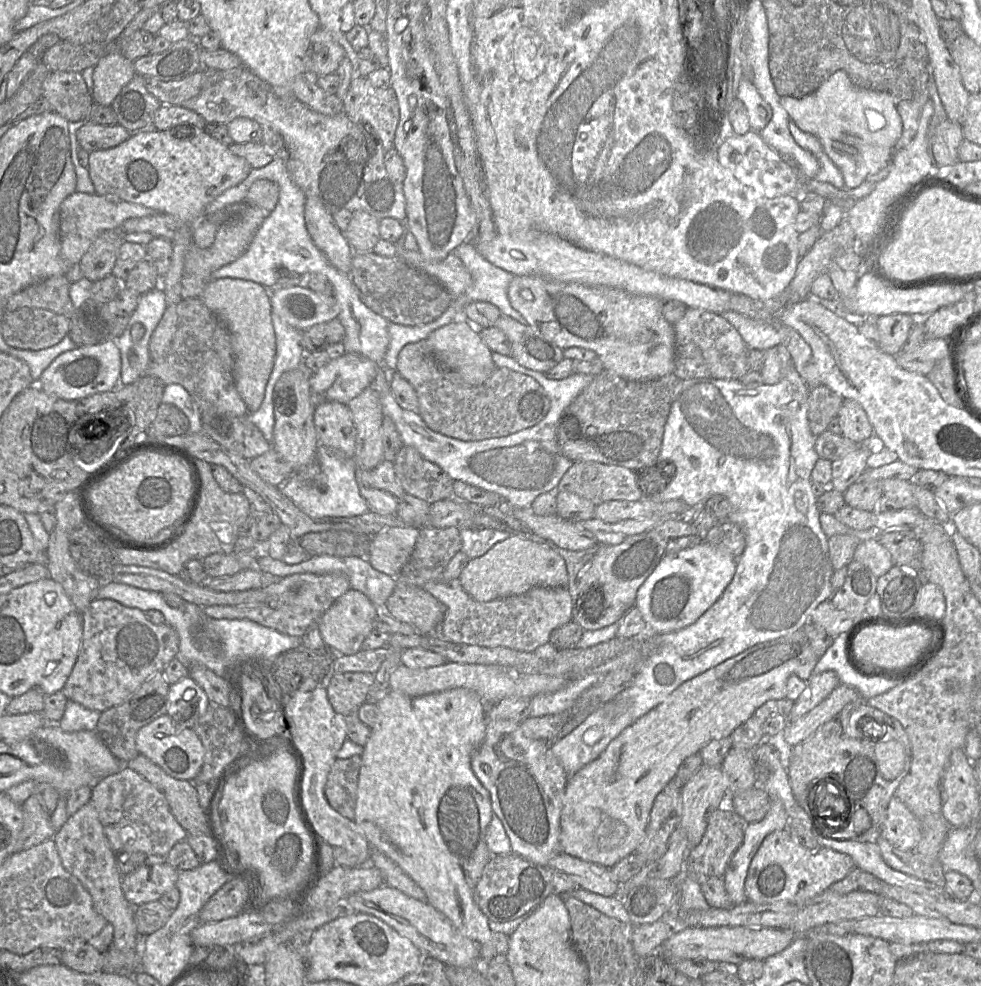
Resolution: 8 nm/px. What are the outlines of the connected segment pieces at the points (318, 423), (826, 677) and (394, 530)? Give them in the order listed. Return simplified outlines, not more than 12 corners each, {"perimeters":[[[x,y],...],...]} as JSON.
{"perimeters":[[[317,404],[320,445],[353,458],[356,428],[348,405]],[[834,671],[812,674],[787,722],[811,711],[840,684]],[[390,527],[372,537],[368,561],[396,578],[420,528]]]}

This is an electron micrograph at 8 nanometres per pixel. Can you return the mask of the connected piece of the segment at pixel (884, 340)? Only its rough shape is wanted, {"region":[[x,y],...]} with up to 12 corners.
{"region":[[891,314],[875,319],[879,348],[897,356],[915,318]]}

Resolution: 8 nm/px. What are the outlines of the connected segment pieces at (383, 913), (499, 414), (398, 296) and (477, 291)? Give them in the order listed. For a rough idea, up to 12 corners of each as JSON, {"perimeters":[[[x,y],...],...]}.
{"perimeters":[[[384,884],[347,897],[445,966],[479,952],[427,901]],[[427,340],[396,371],[419,414],[462,441],[514,434],[550,409],[534,378],[496,367],[469,385]],[[355,252],[348,275],[389,323],[424,325],[452,302],[397,256]],[[473,238],[452,253],[472,277],[455,299],[457,317],[469,303],[495,305],[525,323],[508,298],[514,274],[486,260]]]}

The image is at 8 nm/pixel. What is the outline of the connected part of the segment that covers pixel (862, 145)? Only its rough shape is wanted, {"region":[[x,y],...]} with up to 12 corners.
{"region":[[842,70],[780,103],[819,139],[847,189],[885,167],[895,99]]}

